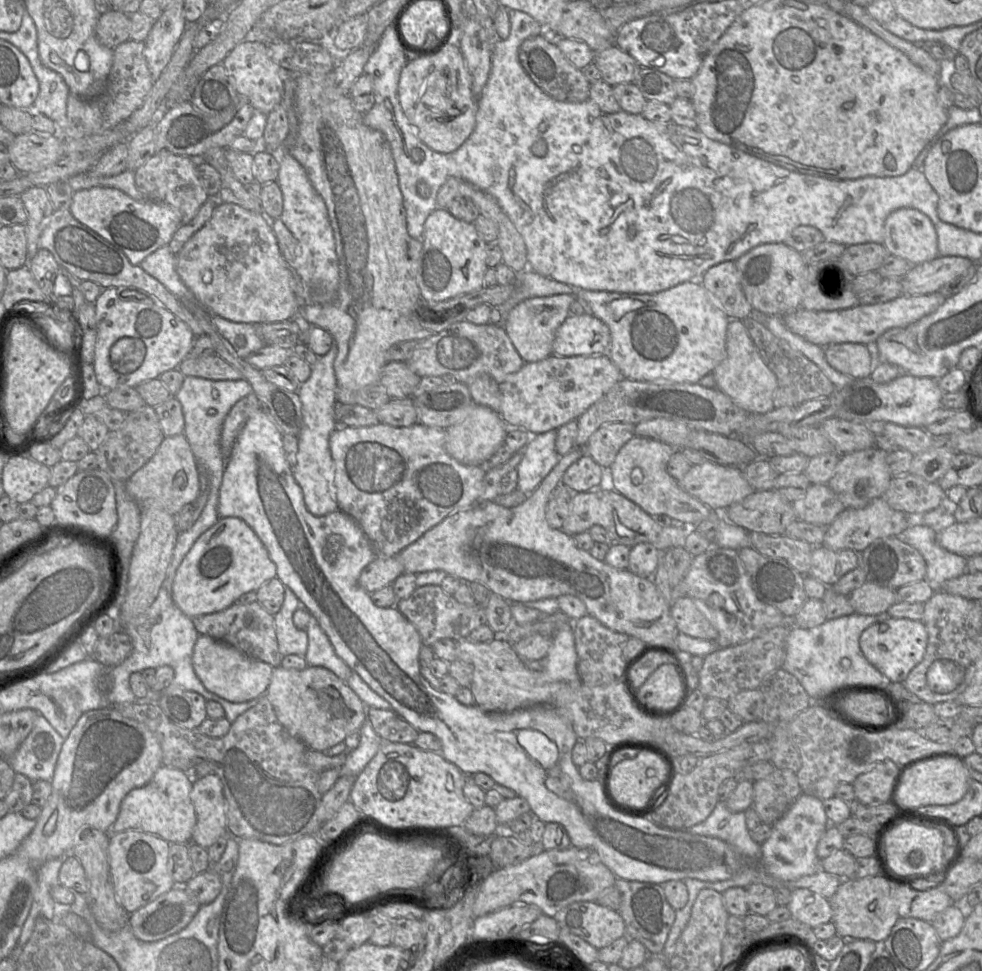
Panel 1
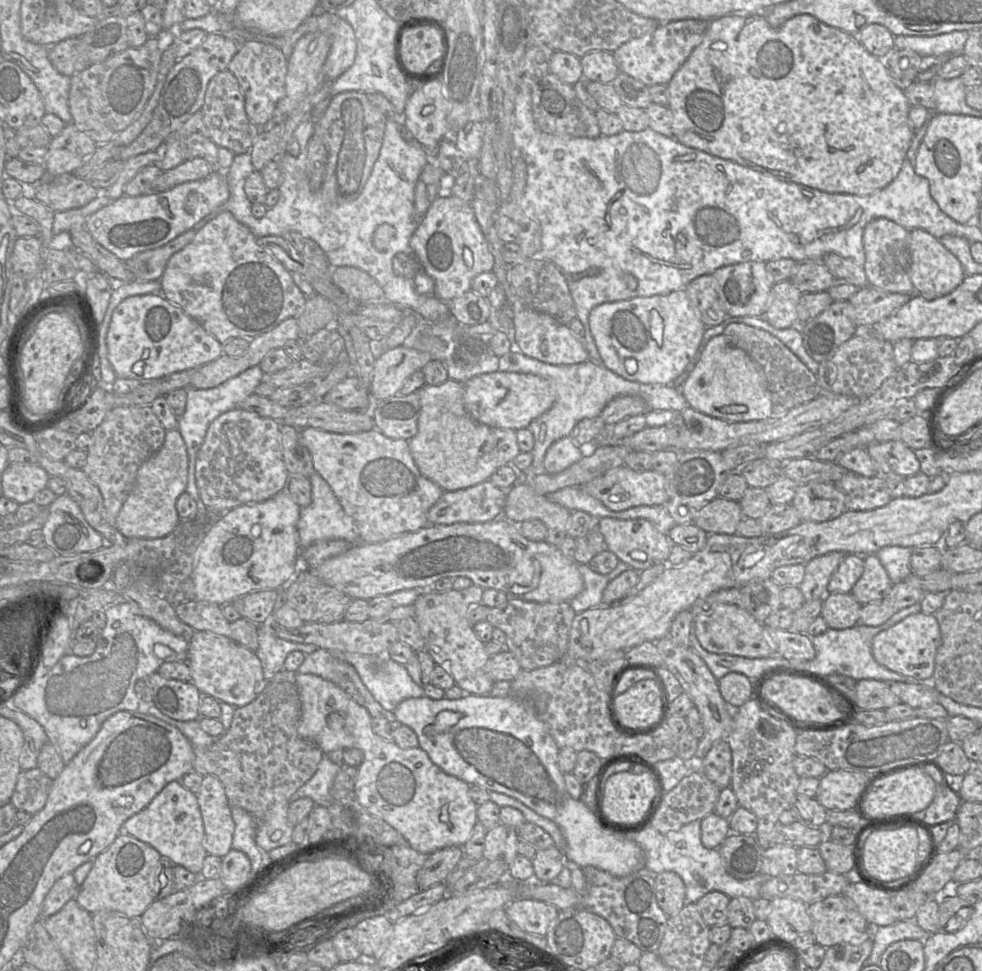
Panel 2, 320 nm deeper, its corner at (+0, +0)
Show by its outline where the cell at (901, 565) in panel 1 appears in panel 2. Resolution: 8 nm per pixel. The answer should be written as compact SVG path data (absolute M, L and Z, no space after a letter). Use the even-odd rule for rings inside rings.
M876 554L864 556L863 561L863 573L850 592L862 605L884 599L893 586Z

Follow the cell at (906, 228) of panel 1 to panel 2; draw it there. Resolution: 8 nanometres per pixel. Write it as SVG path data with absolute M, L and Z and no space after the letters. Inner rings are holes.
M923 229L910 231L909 275L915 294L927 300L945 296L961 285L966 277L958 258L953 255L936 237Z

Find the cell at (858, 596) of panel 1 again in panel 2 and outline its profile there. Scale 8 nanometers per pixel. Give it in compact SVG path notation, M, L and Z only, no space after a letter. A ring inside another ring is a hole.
M826 593L820 616L830 629L846 629L859 624L861 607L851 593Z

